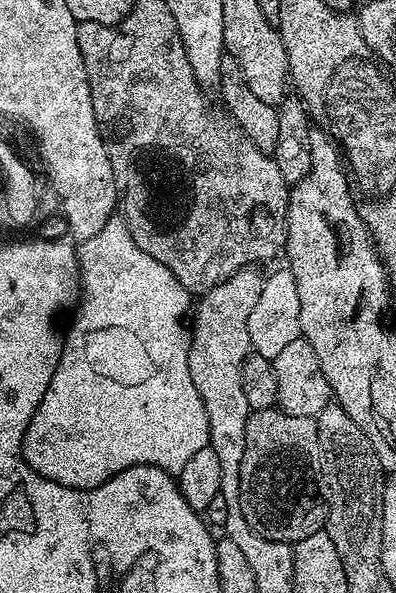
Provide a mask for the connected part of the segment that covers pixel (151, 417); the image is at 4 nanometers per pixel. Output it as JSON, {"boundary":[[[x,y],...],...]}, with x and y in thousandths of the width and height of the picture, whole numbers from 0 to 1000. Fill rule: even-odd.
{"boundary":[[[303,361],[283,364],[250,395],[202,406],[194,455],[205,514],[174,562],[162,562],[154,602],[119,664],[109,664],[109,678],[98,678],[53,740],[63,782],[88,799],[172,823],[247,823],[290,799],[354,782],[455,799],[500,759],[528,754],[523,691],[492,644],[482,644],[477,622],[482,567],[470,540],[482,494],[412,442],[391,442],[381,428],[361,428],[341,415],[341,401],[331,401]]]}

